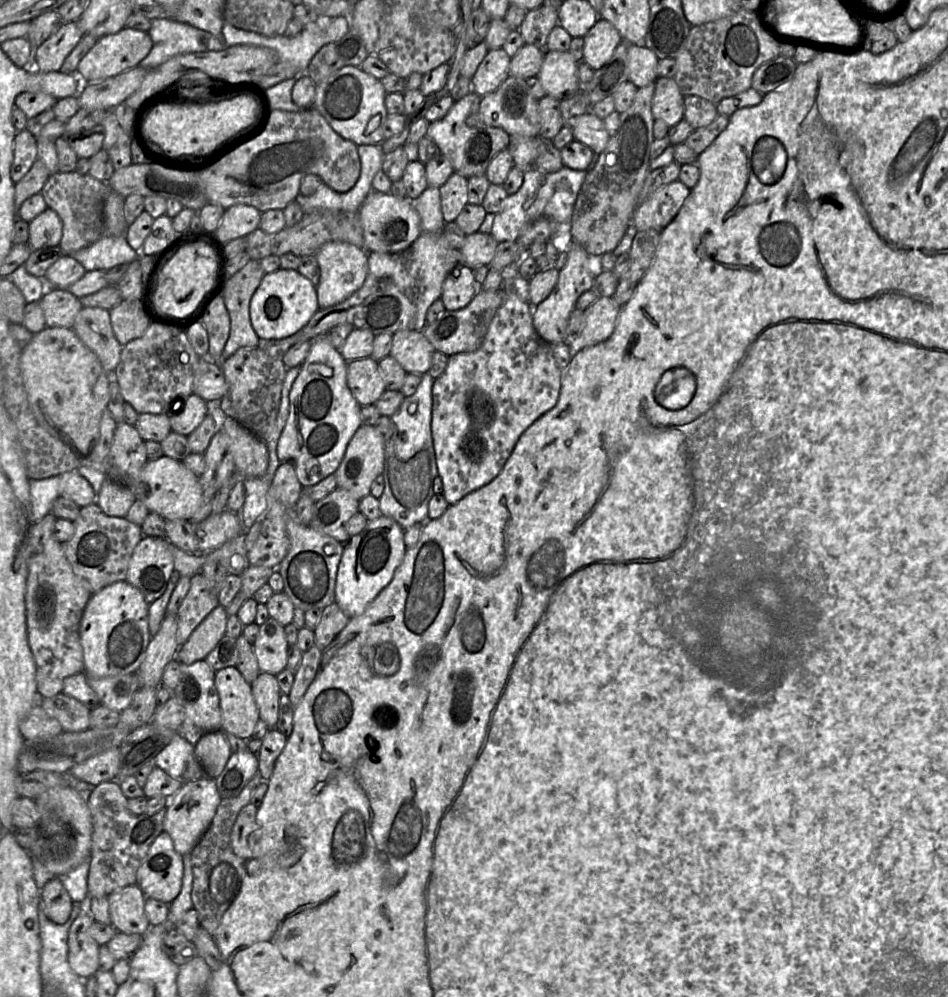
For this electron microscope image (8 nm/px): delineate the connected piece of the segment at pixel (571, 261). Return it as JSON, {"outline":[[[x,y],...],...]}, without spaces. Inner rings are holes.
{"outline":[[[571,242],[567,249],[567,262],[559,270],[558,282],[550,295],[533,306],[533,326],[538,335],[549,343],[565,343],[569,340],[567,325],[571,312],[575,308],[577,299],[582,293],[591,289],[594,285],[592,275],[593,260],[589,254],[575,242]]]}

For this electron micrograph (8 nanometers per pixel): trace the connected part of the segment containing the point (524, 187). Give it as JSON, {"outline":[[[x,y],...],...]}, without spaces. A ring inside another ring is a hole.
{"outline":[[[594,152],[591,163],[584,170],[573,170],[564,166],[554,173],[541,172],[536,168],[525,171],[519,190],[508,195],[505,199],[504,209],[495,214],[491,230],[493,238],[498,243],[515,241],[524,226],[539,218],[552,219],[562,226],[570,225],[578,193],[587,174],[598,162],[598,157],[599,154]]]}

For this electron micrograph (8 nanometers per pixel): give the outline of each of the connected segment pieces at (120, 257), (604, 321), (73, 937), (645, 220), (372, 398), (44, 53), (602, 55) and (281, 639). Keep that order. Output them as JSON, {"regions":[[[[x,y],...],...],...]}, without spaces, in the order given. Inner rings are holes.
{"regions":[[[[103,236],[98,241],[86,248],[80,249],[72,254],[63,255],[69,255],[77,260],[85,268],[86,271],[108,271],[118,265],[130,264],[131,262],[135,261],[140,257],[140,251],[136,251],[130,247],[126,236]]],[[[608,296],[599,297],[590,307],[584,310],[584,325],[576,337],[570,338],[575,339],[577,349],[592,346],[608,339],[614,332],[621,308],[622,307],[617,304],[613,296]]],[[[79,914],[68,934],[68,963],[83,979],[95,974],[99,967],[100,946],[89,934],[93,922],[91,914]]],[[[679,179],[662,185],[637,205],[631,223],[638,231],[662,231],[675,218],[690,191]]],[[[371,357],[348,362],[347,385],[362,407],[375,405],[386,391],[379,364]]],[[[77,21],[63,23],[36,49],[36,63],[41,72],[61,70],[64,60],[84,36]]],[[[599,18],[583,36],[582,61],[593,70],[602,67],[612,56],[622,37],[615,26],[608,20]]],[[[271,617],[260,626],[253,649],[261,672],[276,676],[287,668],[289,645],[284,628]]]]}

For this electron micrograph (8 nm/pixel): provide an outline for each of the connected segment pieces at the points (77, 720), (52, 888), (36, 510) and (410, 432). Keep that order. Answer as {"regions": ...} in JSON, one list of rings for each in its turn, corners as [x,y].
{"regions":[[[[63,692],[38,699],[45,712],[59,721],[64,731],[80,732],[90,727],[90,712],[82,702]]],[[[55,877],[40,890],[40,902],[46,917],[55,924],[64,924],[70,917],[73,901],[61,881]]],[[[61,476],[46,479],[29,479],[31,511],[34,523],[51,512],[52,503],[61,496]]],[[[425,373],[416,392],[407,398],[391,418],[392,426],[384,437],[384,491],[379,498],[381,515],[395,520],[404,530],[416,525],[424,524],[428,519],[428,505],[434,496],[433,483],[438,475],[435,452],[431,433],[432,388],[434,378]]]]}

